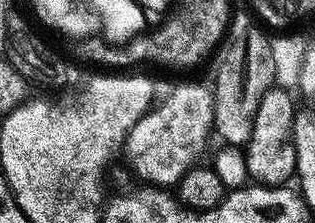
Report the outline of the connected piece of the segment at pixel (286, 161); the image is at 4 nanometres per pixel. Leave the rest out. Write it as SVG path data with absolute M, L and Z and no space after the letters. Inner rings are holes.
M271 87L263 95L256 107L255 119L252 123L250 141L244 146L246 167L249 176L257 184L267 187L282 187L286 181L295 176L296 147L294 146L294 101L286 89Z

